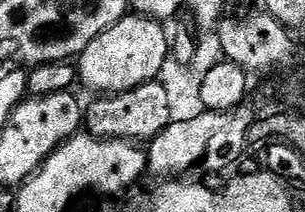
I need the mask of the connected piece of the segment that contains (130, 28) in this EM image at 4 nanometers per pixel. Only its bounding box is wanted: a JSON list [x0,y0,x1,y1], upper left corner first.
[78,16,170,96]

